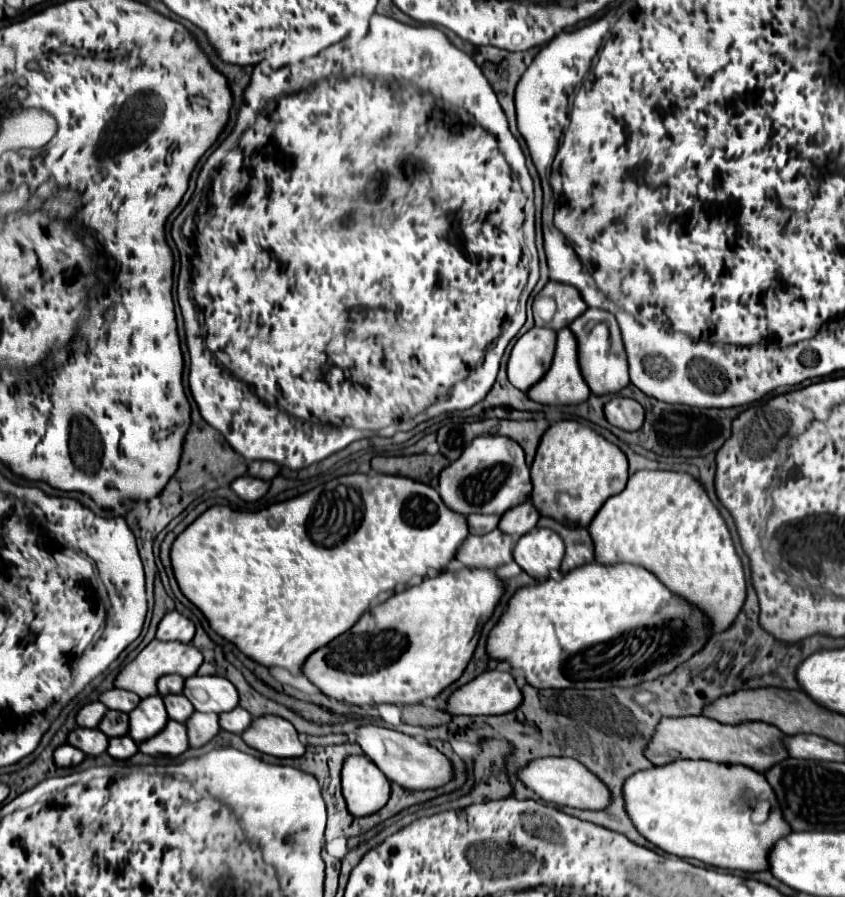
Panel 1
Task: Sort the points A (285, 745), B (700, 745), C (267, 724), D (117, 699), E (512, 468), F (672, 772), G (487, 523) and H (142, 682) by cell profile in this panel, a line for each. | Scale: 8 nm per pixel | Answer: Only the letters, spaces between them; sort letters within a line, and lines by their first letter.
A C
B
D
E
F
G
H

